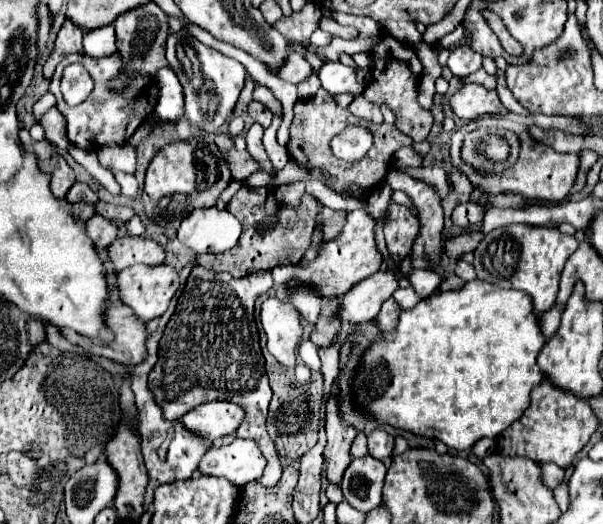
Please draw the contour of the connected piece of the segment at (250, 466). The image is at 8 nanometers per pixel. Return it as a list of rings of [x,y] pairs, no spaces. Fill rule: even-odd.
[[[235,439],[231,445],[211,447],[199,461],[203,475],[225,477],[235,487],[243,487],[249,481],[257,481],[265,469],[265,457],[251,439]]]

